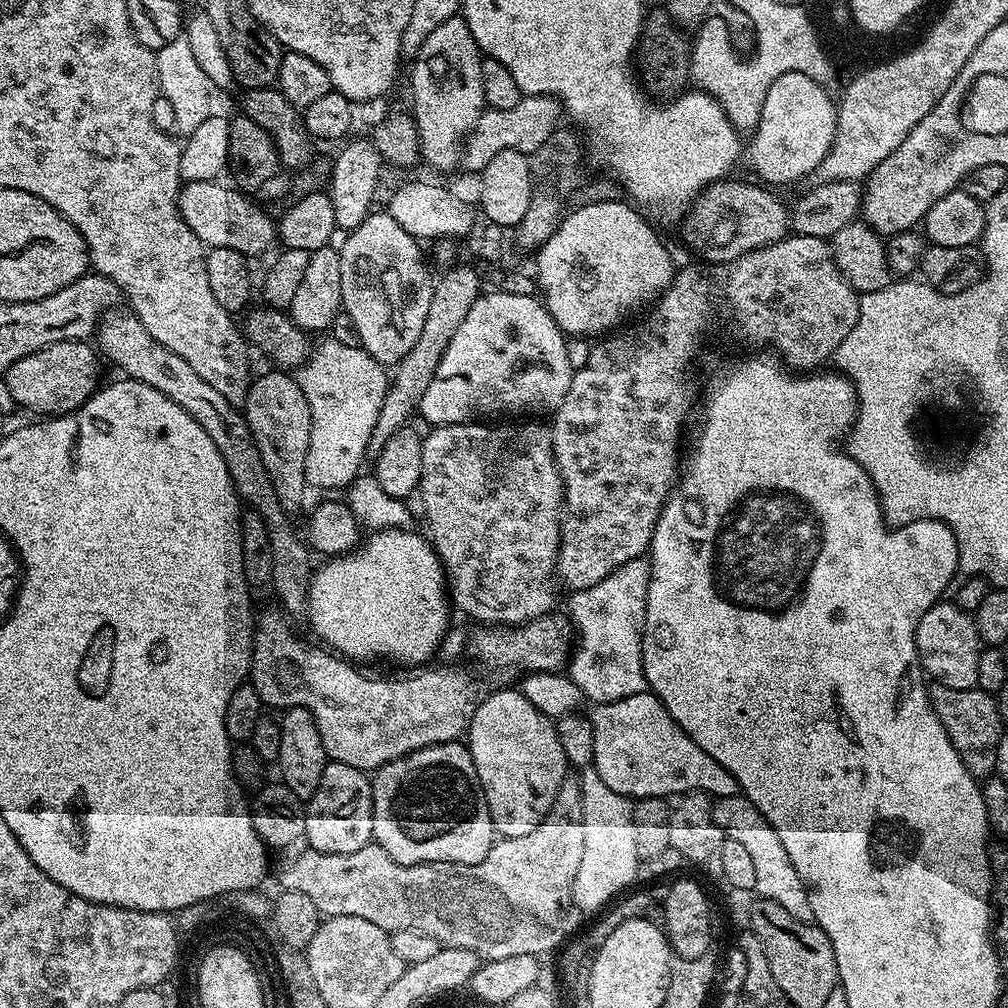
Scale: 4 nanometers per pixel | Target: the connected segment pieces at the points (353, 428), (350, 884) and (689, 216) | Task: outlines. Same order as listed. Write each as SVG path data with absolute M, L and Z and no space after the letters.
M325 338L320 345L309 351L308 359L299 365L296 381L310 402L310 450L306 450L306 482L309 489L347 489L357 476L368 456L370 434L386 390L390 383L389 373L363 347L342 346L342 342Z
M566 778L554 798L554 806L542 818L542 822L530 834L522 838L500 838L493 843L490 854L477 864L455 864L454 862L426 862L425 864L399 864L382 850L382 846L375 842L362 846L362 850L354 850L354 854L326 854L325 852L314 852L303 850L284 869L280 872L280 888L285 892L301 892L307 894L314 901L314 906L318 906L321 917L327 918L338 915L350 915L351 917L366 918L369 922L374 922L375 926L389 934L398 930L414 930L434 938L441 946L445 948L461 948L470 950L478 954L481 961L504 959L517 957L518 955L532 955L537 958L543 957L543 952L547 948L552 948L555 944L558 946L565 943L564 938L564 903L567 905L572 899L572 887L574 878L578 874L578 865L582 862L582 850L586 850L586 826L583 824L584 806L583 790L579 779Z
M725 178L709 184L692 201L679 225L685 242L694 251L701 252L709 265L729 264L750 250L758 250L784 239L790 232L789 205L784 205L772 193L775 191L759 183L743 184L740 180L732 179Z

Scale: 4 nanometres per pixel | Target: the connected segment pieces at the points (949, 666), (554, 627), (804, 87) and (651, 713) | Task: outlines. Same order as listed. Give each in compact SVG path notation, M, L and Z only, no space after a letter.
M938 602L930 606L930 610L920 616L916 627L916 649L920 655L920 667L935 683L942 686L950 686L954 690L974 688L978 682L978 658L982 647L975 619L963 612L956 603L944 603Z
M549 614L519 626L480 626L467 637L466 656L494 679L523 677L531 672L559 672L574 651L574 625L567 615Z
M801 72L782 74L770 86L764 99L764 108L760 111L760 123L758 131L755 133L757 136L753 138L752 145L748 148L749 154L752 155L752 164L756 167L757 174L761 176L759 179L765 185L792 184L795 180L802 179L803 176L811 177L824 156L832 151L838 108L834 100L828 97L828 92L823 88L824 86L821 81L811 80L810 77Z
M650 690L618 702L595 704L590 710L588 717L594 730L592 767L610 790L631 800L672 798L699 791L715 799L741 795L738 780L678 726Z

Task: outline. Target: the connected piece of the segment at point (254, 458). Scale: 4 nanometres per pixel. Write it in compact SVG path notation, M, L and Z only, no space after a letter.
M113 310L101 316L98 325L99 351L105 357L108 355L124 371L121 373L127 379L137 380L146 386L154 386L154 390L158 390L162 394L166 394L166 398L178 402L178 406L182 406L182 410L186 410L186 414L190 414L190 418L194 418L194 422L198 422L198 426L202 426L202 430L206 430L206 434L210 434L210 442L214 442L214 446L218 446L218 454L222 454L222 462L226 462L226 470L236 488L237 497L248 505L251 511L259 514L262 522L266 522L266 530L270 534L270 550L274 553L274 578L271 591L276 592L277 598L280 599L281 606L279 605L279 607L289 617L303 617L308 611L308 591L314 571L314 563L312 564L311 558L308 557L310 548L302 536L302 541L300 541L300 536L296 533L295 526L292 525L293 517L278 502L278 493L270 482L270 474L266 474L262 454L258 454L258 442L254 442L254 434L250 434L250 426L246 422L243 411L237 405L226 402L226 398L222 398L222 394L218 394L218 390L214 390L214 386L208 385L183 358L178 358L178 354L174 354L174 350L166 350L166 346L162 346L162 342L150 338L150 330L146 330L146 326L142 326L142 322L135 314L128 310L120 311Z

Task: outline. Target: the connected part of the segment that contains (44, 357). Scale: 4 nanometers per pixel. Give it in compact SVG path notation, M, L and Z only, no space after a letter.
M88 340L54 342L14 362L14 366L3 373L2 382L21 409L29 408L32 412L41 412L39 415L44 418L65 416L67 412L81 408L101 387L101 357L97 349L93 345L92 349L90 345Z

